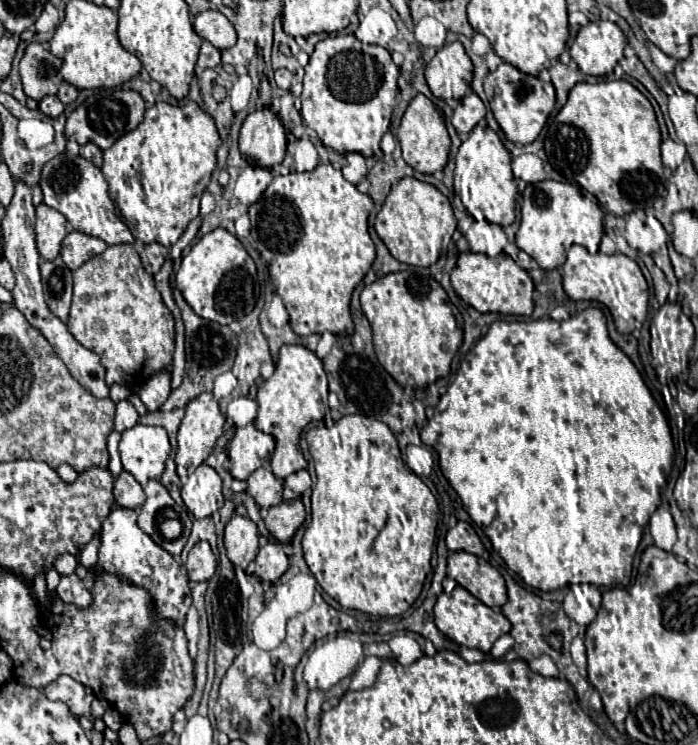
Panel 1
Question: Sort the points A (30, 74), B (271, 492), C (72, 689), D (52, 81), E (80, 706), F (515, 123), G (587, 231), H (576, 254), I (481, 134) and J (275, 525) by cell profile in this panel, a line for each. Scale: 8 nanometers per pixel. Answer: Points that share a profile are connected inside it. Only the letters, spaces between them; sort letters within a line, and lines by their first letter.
A D
B
C E
F
G
H
I
J

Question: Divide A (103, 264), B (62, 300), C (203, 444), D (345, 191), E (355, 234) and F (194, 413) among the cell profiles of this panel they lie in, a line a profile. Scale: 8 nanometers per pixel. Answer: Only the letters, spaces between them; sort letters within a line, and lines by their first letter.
A
B
C F
D E

